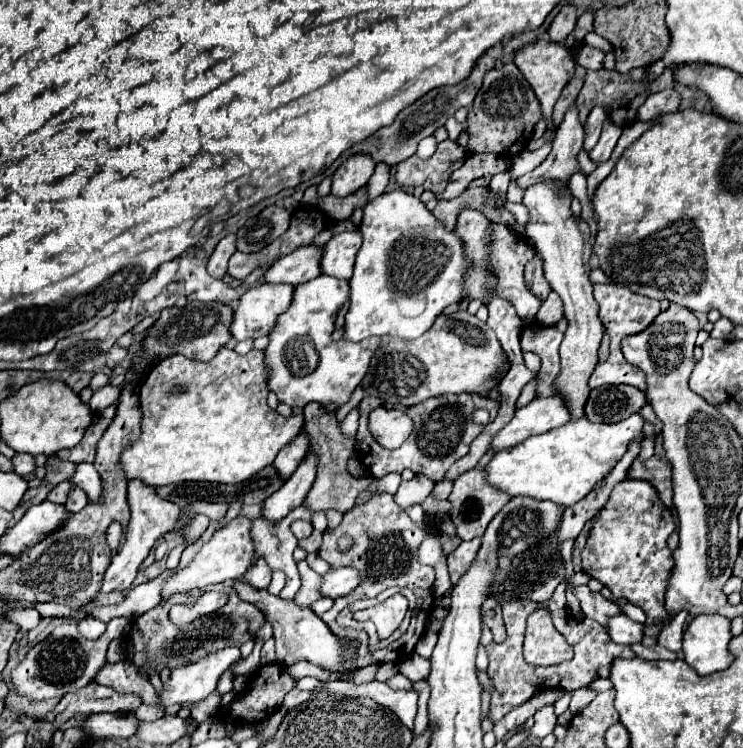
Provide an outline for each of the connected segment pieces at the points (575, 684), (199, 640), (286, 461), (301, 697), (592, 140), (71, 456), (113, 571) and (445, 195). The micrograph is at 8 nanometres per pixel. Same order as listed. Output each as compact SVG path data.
M562 582L554 590L550 602L544 604L550 610L550 616L552 616L552 622L554 622L556 630L574 648L574 658L562 662L558 666L542 668L542 666L524 664L524 658L522 658L524 620L536 610L536 604L534 602L524 602L524 600L516 600L516 602L510 600L508 604L504 602L502 612L504 612L504 624L506 624L506 630L508 630L508 638L502 644L488 644L486 646L486 652L488 652L488 670L486 672L488 672L488 678L492 680L492 706L490 706L490 720L492 722L502 720L512 708L524 704L526 700L530 700L540 690L550 690L550 688L576 690L576 688L588 686L598 676L602 676L602 678L610 676L610 666L612 666L614 658L636 658L636 654L630 650L630 646L614 644L610 638L606 640L606 628L600 626L596 621L589 618L582 621L568 618L564 588L566 588L566 584Z
M226 588L224 592L230 596L228 604L210 616L194 620L188 628L176 628L170 622L168 610L172 602L156 606L146 614L142 614L140 618L136 618L126 636L126 660L130 660L132 664L150 674L152 670L162 670L162 668L172 670L178 666L186 666L226 646L240 646L246 640L254 640L256 630L264 624L264 614L254 604L238 598L234 588Z
M300 432L294 438L294 442L286 444L278 452L278 456L274 460L274 466L276 466L278 474L282 478L290 478L290 474L294 474L294 470L300 466L302 458L306 458L308 450L310 450L310 436L308 436L308 432Z
M294 687L284 697L282 706L286 707L288 710L292 710L292 708L298 706L298 704L302 704L302 702L308 701L310 696L311 692L300 690L297 687Z
M596 106L596 108L590 112L590 116L588 116L588 120L586 120L586 126L584 126L584 132L586 132L584 150L586 150L586 152L590 152L590 150L596 146L596 142L598 142L598 138L600 138L602 124L604 124L606 118L608 118L606 106Z
M86 432L78 446L74 446L70 450L60 450L56 456L60 460L70 460L74 464L78 464L78 462L94 462L96 444L98 444L98 432Z
M128 482L128 504L132 510L132 518L130 518L130 524L126 528L124 542L120 544L118 552L112 556L110 566L106 568L104 582L100 588L102 592L112 592L112 590L124 592L124 590L128 590L132 586L138 570L140 570L140 564L146 560L152 546L158 542L158 538L162 538L164 534L174 530L176 522L182 516L182 510L178 504L172 504L172 502L160 498L154 488L144 486L142 482Z
M470 154L464 160L464 164L456 172L452 172L450 182L444 188L444 192L440 194L440 198L452 200L452 198L460 196L472 180L490 178L498 172L506 172L504 156L498 156L498 154Z

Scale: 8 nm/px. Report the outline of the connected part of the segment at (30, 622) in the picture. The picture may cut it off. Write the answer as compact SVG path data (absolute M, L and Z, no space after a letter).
M32 608L32 610L20 610L20 612L14 612L12 618L10 618L14 624L18 624L22 630L32 630L38 626L40 622L40 614Z

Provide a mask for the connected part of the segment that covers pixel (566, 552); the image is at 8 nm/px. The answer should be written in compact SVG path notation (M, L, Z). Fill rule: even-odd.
M567 539L560 545L560 555L564 560L564 567L566 568L566 580L569 580L570 576L574 573L572 564L572 551L574 546L574 540Z

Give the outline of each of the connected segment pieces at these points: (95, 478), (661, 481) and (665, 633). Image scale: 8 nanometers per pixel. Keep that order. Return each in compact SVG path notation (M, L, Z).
M78 464L76 472L68 478L68 482L82 488L90 496L90 500L98 500L102 486L100 486L100 476L92 464Z
M652 456L648 460L636 458L628 470L628 476L634 480L650 482L656 488L664 506L674 508L674 504L672 504L672 468L668 462L664 462L656 456Z
M682 610L680 614L676 614L676 616L672 618L672 622L668 622L668 624L660 630L660 634L656 636L656 642L658 642L660 646L668 648L668 650L678 652L678 650L682 648L682 634L684 634L686 616L688 616L686 610Z

